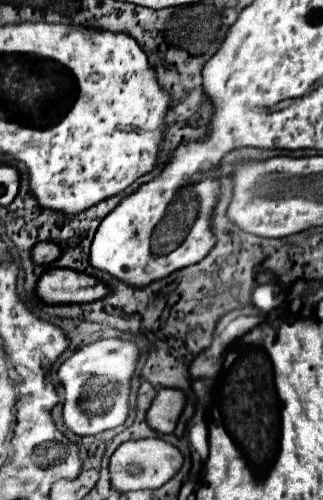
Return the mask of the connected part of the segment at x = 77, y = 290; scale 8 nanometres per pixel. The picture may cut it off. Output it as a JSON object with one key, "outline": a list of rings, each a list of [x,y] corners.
{"outline":[[[48,268],[36,282],[36,294],[46,304],[84,304],[100,300],[108,294],[108,288],[68,268]]]}

